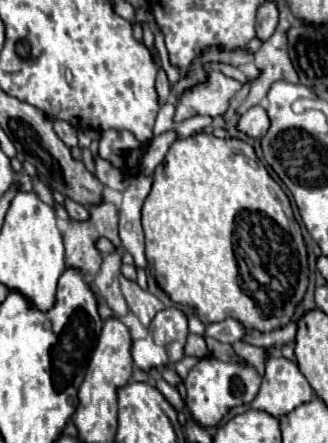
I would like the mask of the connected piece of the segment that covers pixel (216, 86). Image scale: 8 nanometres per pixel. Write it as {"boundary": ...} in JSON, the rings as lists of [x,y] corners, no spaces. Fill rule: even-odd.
{"boundary":[[[211,72],[207,84],[201,84],[187,92],[175,112],[175,122],[187,120],[191,116],[223,116],[229,108],[229,102],[235,98],[235,94],[243,88],[241,82],[223,76],[221,72]]]}

